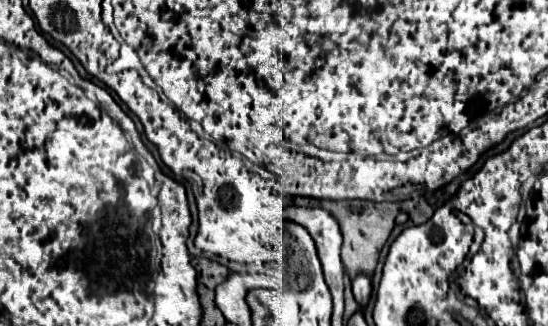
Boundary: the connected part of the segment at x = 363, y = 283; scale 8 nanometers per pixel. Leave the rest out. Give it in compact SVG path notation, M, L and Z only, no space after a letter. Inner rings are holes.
M365 272L357 274L357 278L353 278L353 294L361 306L367 304L369 294L371 294L371 278Z

